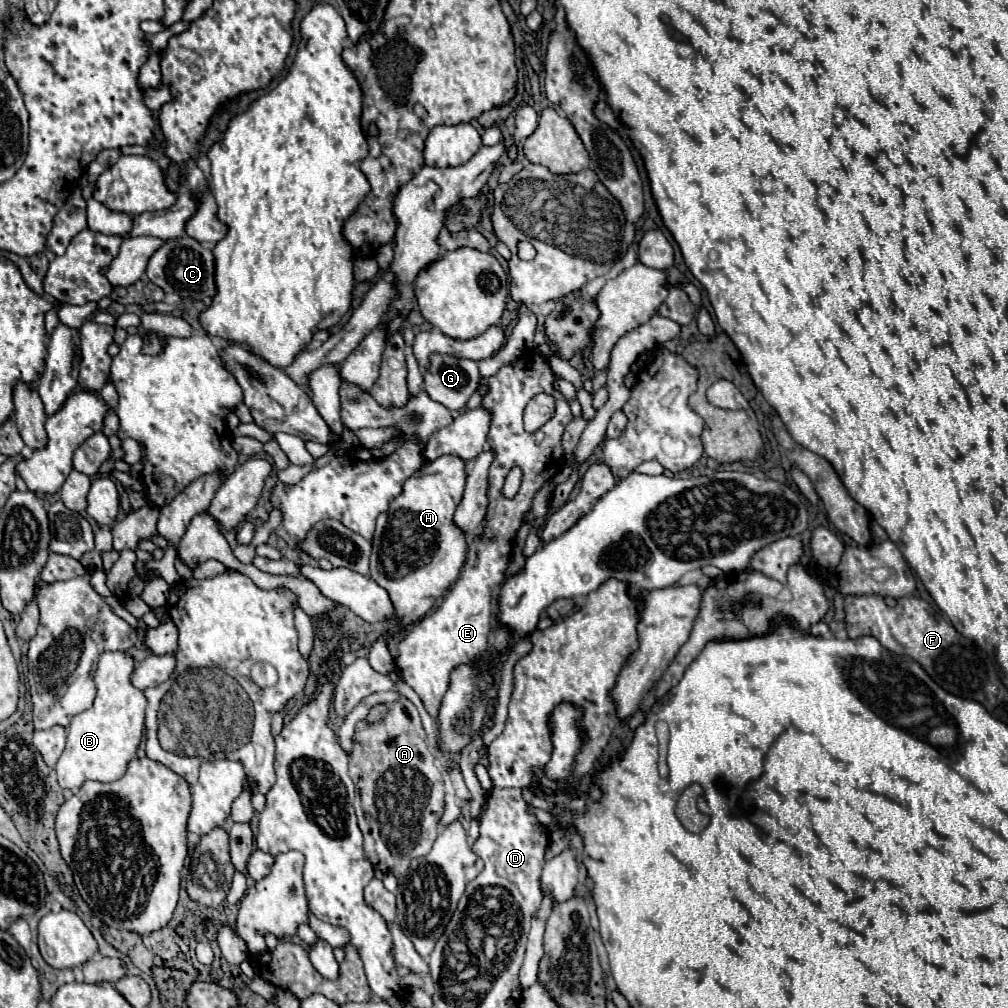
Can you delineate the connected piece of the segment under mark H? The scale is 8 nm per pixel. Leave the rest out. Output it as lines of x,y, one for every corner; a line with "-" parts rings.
440,456
434,462
428,462
412,478
408,478
404,484
404,492
390,502
388,512
378,516
372,540
370,578
388,590
392,602
396,604
396,616
400,616
402,624
420,620
434,606
434,602
446,594
452,582
456,582
466,562
468,554
466,534
454,524
454,512
462,500
464,484
466,484
464,460
456,456

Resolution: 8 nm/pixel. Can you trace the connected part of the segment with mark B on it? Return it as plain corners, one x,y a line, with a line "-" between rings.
104,652
100,656
98,668
96,668
96,688
98,688
98,696
94,700
94,706
90,710
84,710
80,714
76,714
68,726
68,742
66,748
56,764
56,774
58,774
58,784
62,788
80,788
86,780
98,780
98,782
114,782
118,780
126,768
128,762
132,758
136,758
136,750
138,744
142,740
144,734
144,710
146,710
146,698
144,692
138,690
132,682
130,676
134,672
134,658
128,652

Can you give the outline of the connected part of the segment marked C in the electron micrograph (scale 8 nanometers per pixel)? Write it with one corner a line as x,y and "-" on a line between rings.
180,236
174,240
166,240
162,248
154,252
154,256
148,262
146,270
152,284
160,286
164,292
174,292
182,300
192,302
206,302
214,298
216,294
216,282
214,282
214,256
212,250
206,250
200,246
198,240
190,236

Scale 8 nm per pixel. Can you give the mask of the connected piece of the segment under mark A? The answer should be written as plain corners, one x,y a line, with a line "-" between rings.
408,698
396,700
380,722
360,720
356,724
348,774
356,784
354,808
358,826
364,836
364,856
372,862
374,870
394,876
406,874
410,862
418,856
428,854
428,850
432,848
440,832
438,822
444,812
444,776
436,756
432,756
426,746
426,732
422,728
418,708

